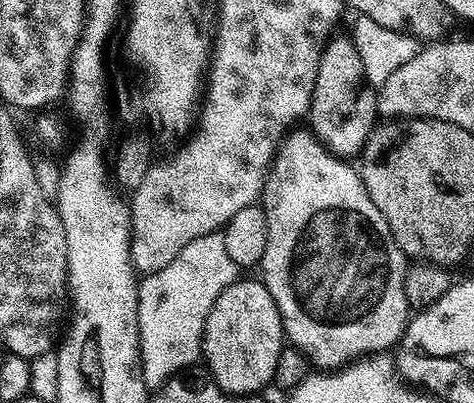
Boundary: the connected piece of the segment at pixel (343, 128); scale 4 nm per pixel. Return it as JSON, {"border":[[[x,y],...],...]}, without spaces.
{"border":[[[348,34],[330,38],[323,49],[323,57],[319,57],[319,73],[315,73],[315,89],[311,97],[308,124],[311,130],[326,147],[335,155],[342,157],[360,156],[361,150],[365,147],[365,142],[370,132],[373,131],[378,122],[377,114],[377,91],[367,81],[363,73],[363,61],[359,59],[359,49],[353,44],[352,38]]]}

